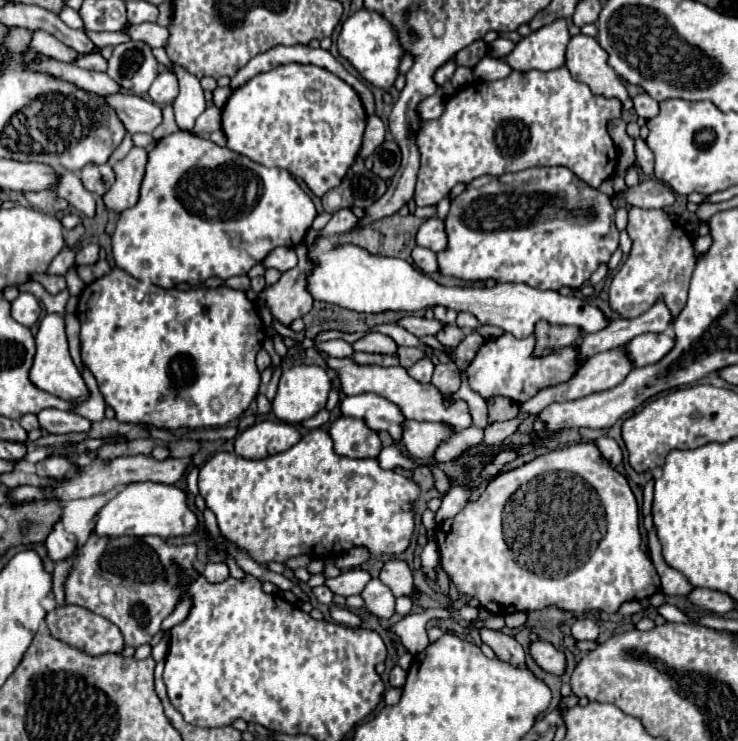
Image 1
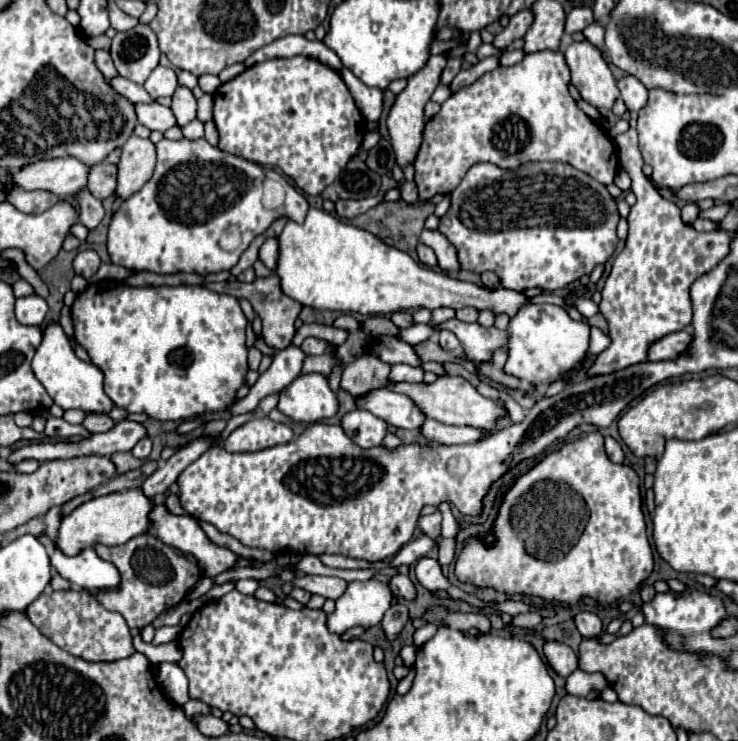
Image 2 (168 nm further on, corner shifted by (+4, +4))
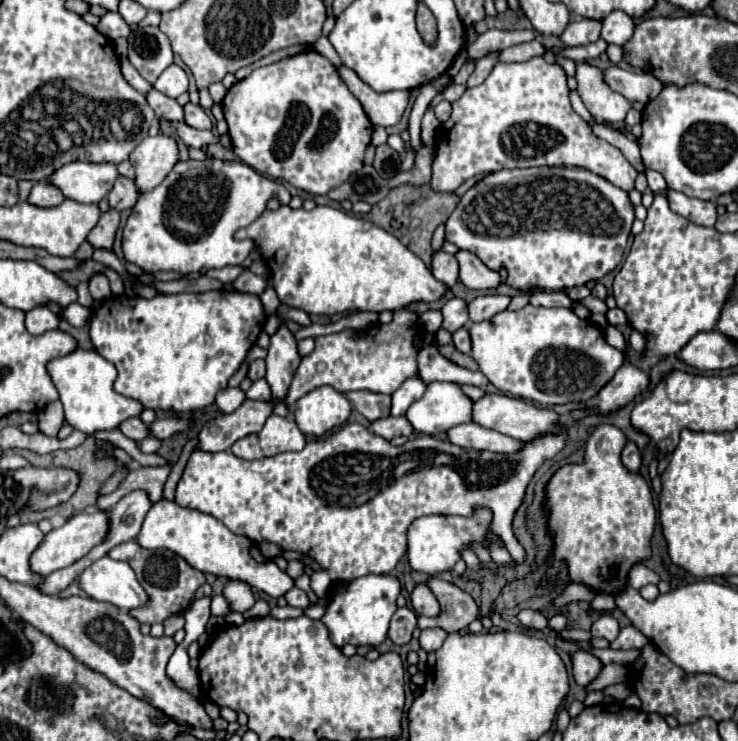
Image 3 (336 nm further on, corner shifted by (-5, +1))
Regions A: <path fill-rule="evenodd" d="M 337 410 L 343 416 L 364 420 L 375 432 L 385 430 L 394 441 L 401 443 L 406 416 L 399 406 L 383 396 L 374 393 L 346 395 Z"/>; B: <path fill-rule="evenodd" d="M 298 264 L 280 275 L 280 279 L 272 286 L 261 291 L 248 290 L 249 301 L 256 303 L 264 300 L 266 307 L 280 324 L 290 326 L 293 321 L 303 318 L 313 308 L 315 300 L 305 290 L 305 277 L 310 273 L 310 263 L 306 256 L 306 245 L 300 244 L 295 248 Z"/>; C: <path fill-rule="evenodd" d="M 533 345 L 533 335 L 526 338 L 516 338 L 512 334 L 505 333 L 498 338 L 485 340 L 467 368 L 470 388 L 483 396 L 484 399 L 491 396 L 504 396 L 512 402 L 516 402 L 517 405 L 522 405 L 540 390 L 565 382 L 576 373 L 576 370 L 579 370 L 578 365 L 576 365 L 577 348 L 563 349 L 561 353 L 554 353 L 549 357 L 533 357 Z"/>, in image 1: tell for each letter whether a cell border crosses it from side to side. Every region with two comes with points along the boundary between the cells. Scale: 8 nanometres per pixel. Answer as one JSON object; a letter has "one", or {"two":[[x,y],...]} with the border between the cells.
{"A":"one","B":"one","C":"one"}

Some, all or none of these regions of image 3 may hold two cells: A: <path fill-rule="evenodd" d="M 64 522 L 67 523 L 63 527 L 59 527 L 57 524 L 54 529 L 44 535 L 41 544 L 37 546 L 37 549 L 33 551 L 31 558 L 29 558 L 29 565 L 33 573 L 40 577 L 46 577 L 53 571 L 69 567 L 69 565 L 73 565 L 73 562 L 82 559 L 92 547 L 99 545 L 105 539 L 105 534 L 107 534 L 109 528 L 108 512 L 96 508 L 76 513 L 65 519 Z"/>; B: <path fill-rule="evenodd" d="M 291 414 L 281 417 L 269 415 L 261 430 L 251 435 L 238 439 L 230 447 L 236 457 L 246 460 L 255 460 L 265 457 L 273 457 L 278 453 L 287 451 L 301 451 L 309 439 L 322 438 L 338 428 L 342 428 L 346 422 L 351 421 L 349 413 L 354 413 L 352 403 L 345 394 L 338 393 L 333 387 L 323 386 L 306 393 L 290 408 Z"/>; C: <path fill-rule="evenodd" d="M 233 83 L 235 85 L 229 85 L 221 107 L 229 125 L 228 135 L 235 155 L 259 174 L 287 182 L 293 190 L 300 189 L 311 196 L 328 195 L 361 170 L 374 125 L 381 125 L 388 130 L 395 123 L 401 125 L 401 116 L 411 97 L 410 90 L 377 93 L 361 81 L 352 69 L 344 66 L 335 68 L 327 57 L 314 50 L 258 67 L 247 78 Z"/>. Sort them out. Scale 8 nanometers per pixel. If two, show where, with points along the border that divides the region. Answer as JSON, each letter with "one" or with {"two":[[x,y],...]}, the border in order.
{"A":"one","B":{"two":[[291,413],[298,428],[309,438]]},"C":{"two":[[338,68],[338,76],[358,101],[368,120],[373,125]]}}

